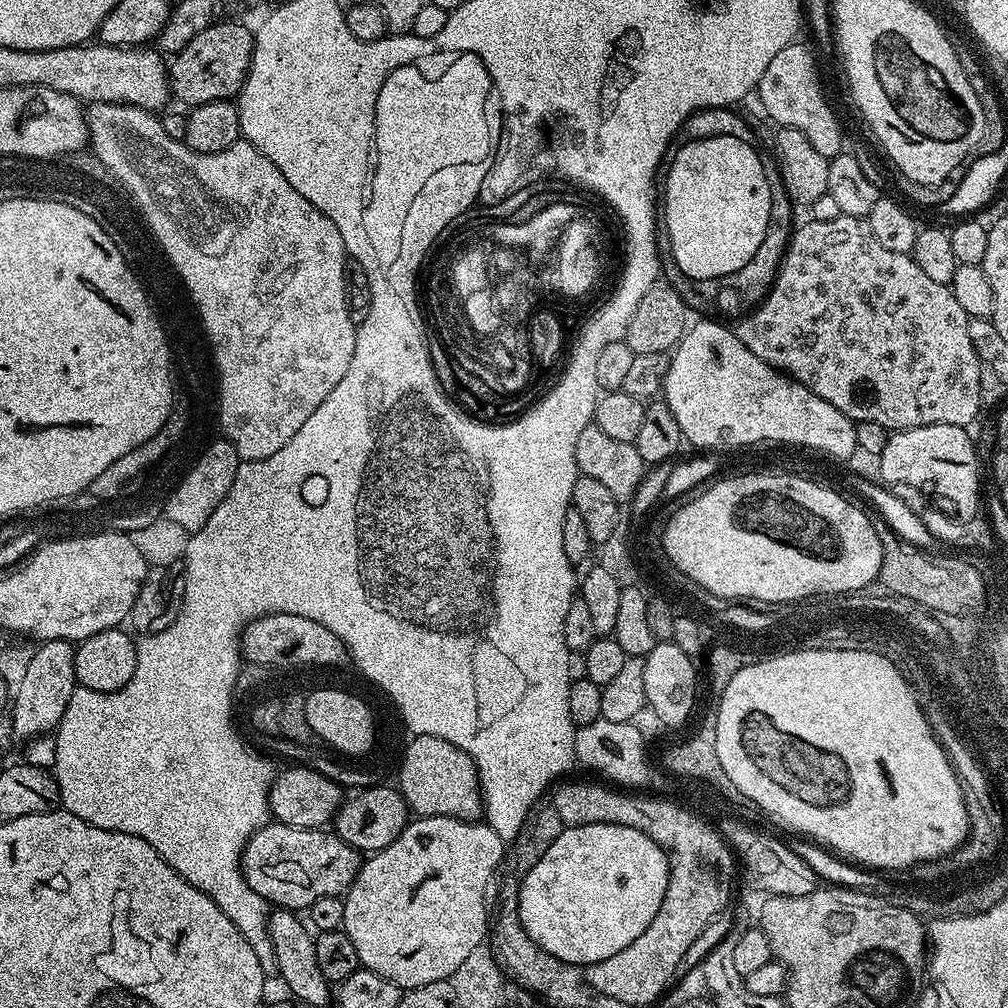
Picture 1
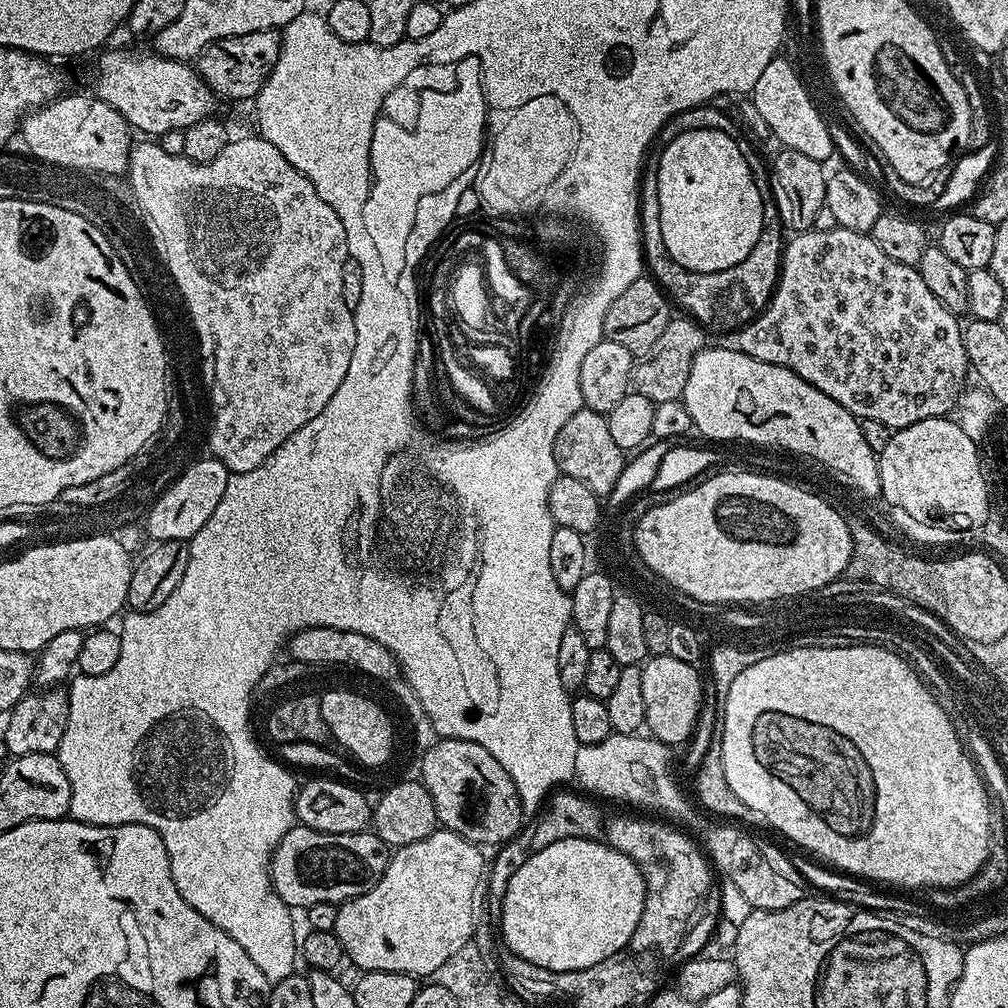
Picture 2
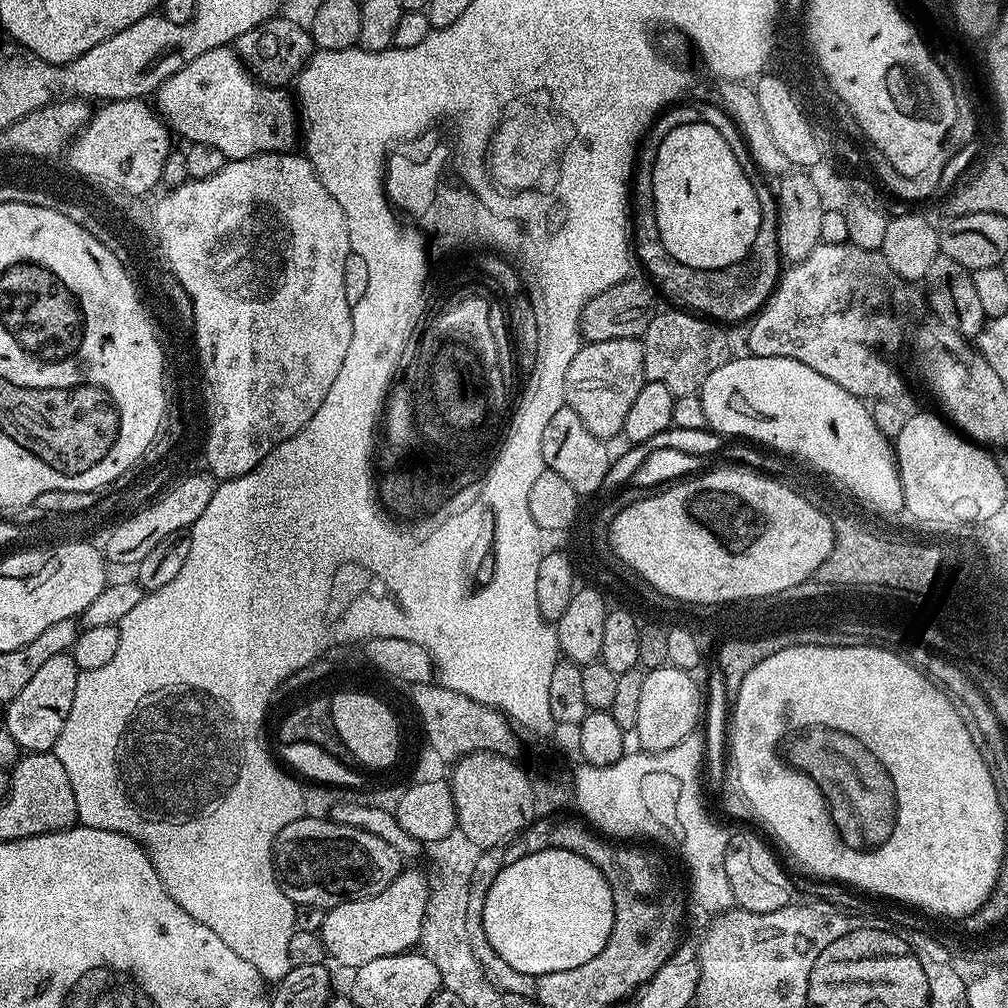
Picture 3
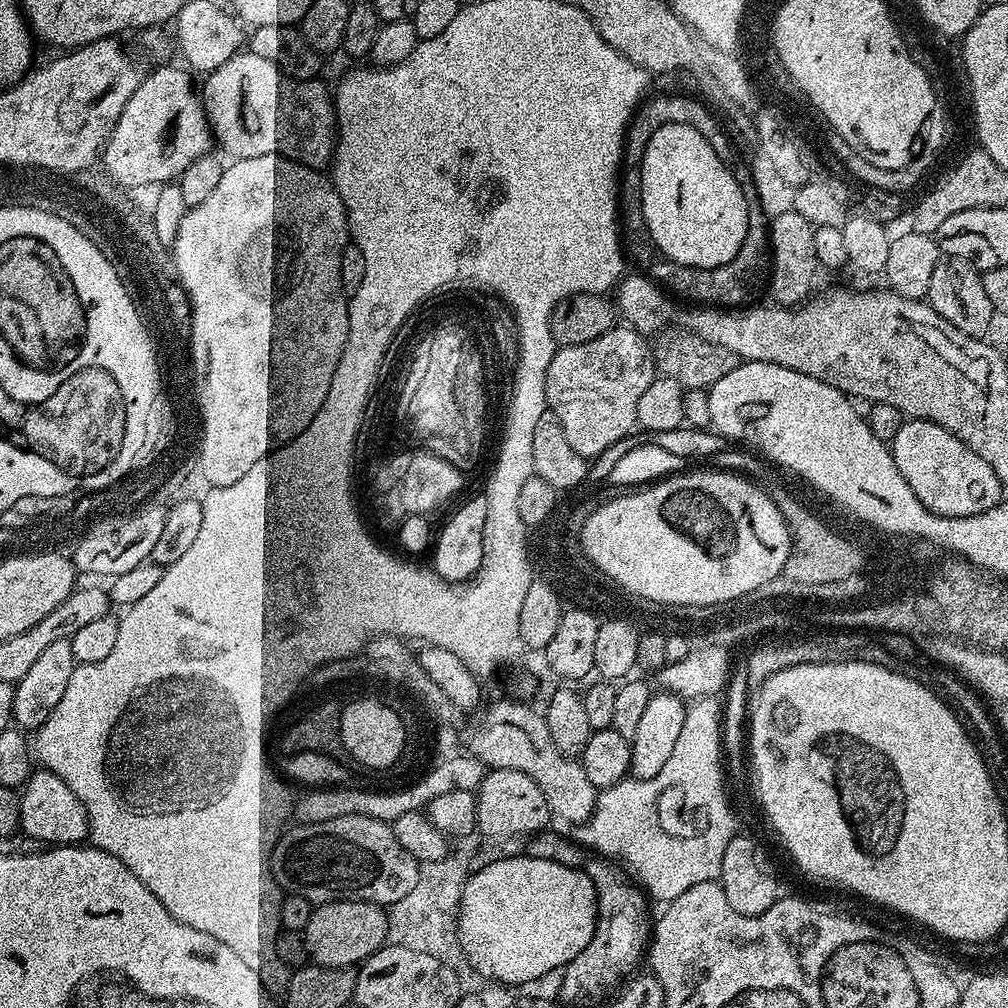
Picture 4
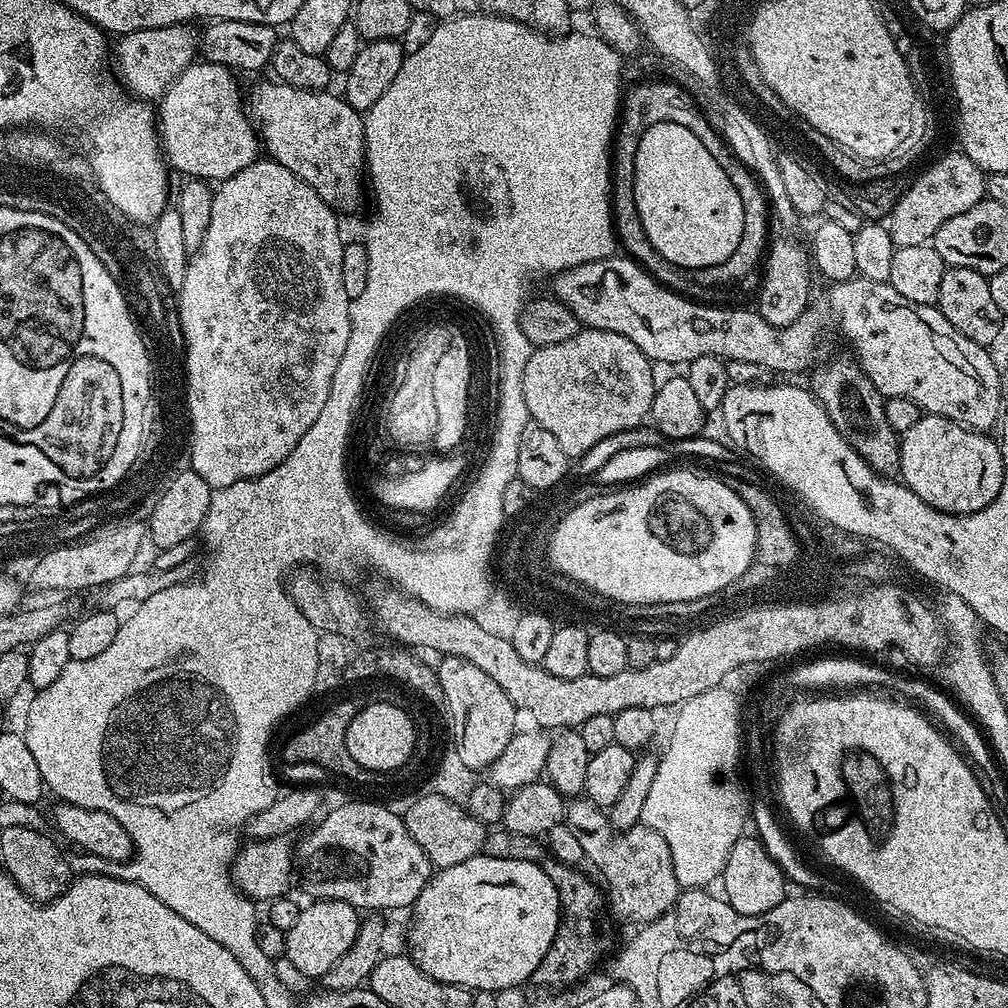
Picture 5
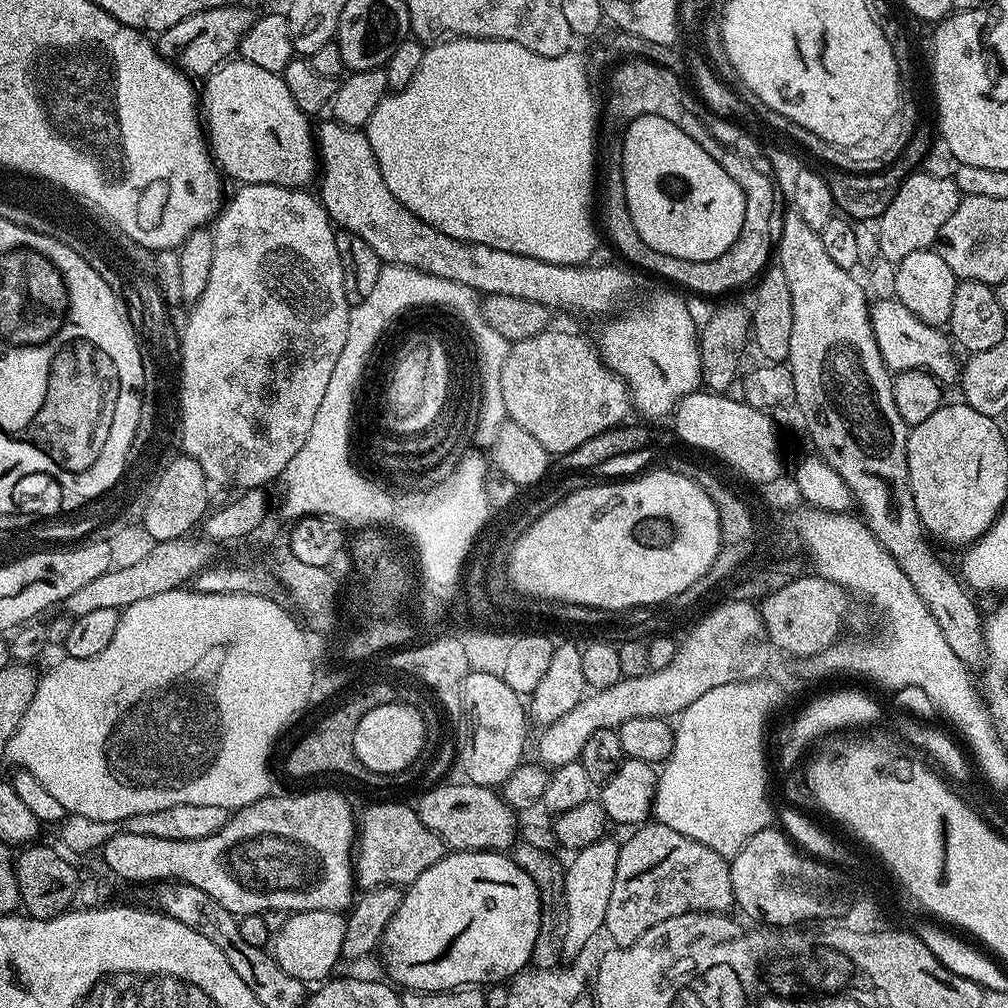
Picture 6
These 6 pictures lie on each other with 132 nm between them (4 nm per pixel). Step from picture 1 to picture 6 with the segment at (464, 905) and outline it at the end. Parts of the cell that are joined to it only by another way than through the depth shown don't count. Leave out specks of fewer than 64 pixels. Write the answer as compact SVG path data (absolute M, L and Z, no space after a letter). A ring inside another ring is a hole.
M330 910L294 912L289 915L286 926L282 926L282 930L274 934L270 951L276 957L278 966L282 966L282 970L286 970L290 978L298 978L304 981L305 985L312 986L317 982L327 981L337 971L342 960L342 938L346 938L344 912Z

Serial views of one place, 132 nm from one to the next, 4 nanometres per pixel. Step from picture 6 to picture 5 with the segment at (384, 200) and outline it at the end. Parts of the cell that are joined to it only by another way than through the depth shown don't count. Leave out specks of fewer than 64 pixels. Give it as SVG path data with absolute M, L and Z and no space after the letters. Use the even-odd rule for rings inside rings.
M267 78L261 84L256 84L252 88L252 97L249 95L246 100L246 107L250 113L250 119L253 125L258 126L258 135L263 151L267 153L271 159L276 160L282 166L286 166L286 170L290 170L290 174L294 174L298 178L302 178L302 182L306 182L306 186L310 186L314 190L314 194L318 194L318 198L322 198L322 202L326 202L326 206L330 206L332 211L337 214L343 212L352 212L360 203L363 202L364 196L366 200L366 165L364 163L364 118L358 111L354 110L354 106L350 106L344 101L343 95L332 93L332 90L323 92L315 92L314 90L298 90L289 84L282 84L275 79ZM613 254L601 260L586 262L582 266L574 266L565 272L555 273L551 280L551 295L568 306L583 327L610 330L614 334L622 334L622 338L630 338L630 342L634 342L634 346L638 346L638 350L645 352L648 359L657 365L687 366L694 358L718 356L725 362L754 362L754 366L766 366L768 373L776 374L804 372L817 363L816 324L811 320L811 315L800 316L798 322L790 326L770 326L770 322L766 322L759 311L752 309L751 312L748 308L715 308L715 303L697 302L681 296L624 254Z

